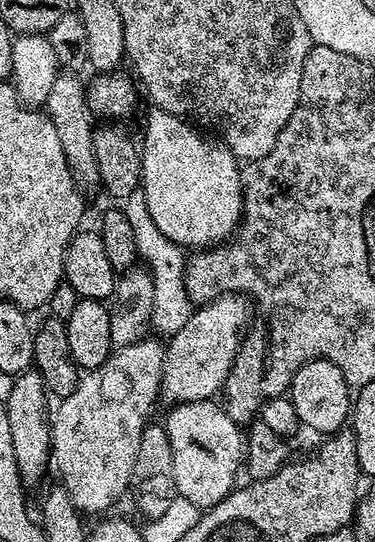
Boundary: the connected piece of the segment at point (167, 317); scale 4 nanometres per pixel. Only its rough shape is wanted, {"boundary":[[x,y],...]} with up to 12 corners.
{"boundary":[[142,191],[125,201],[153,278],[151,328],[163,338],[191,316],[184,249],[153,222]]}

